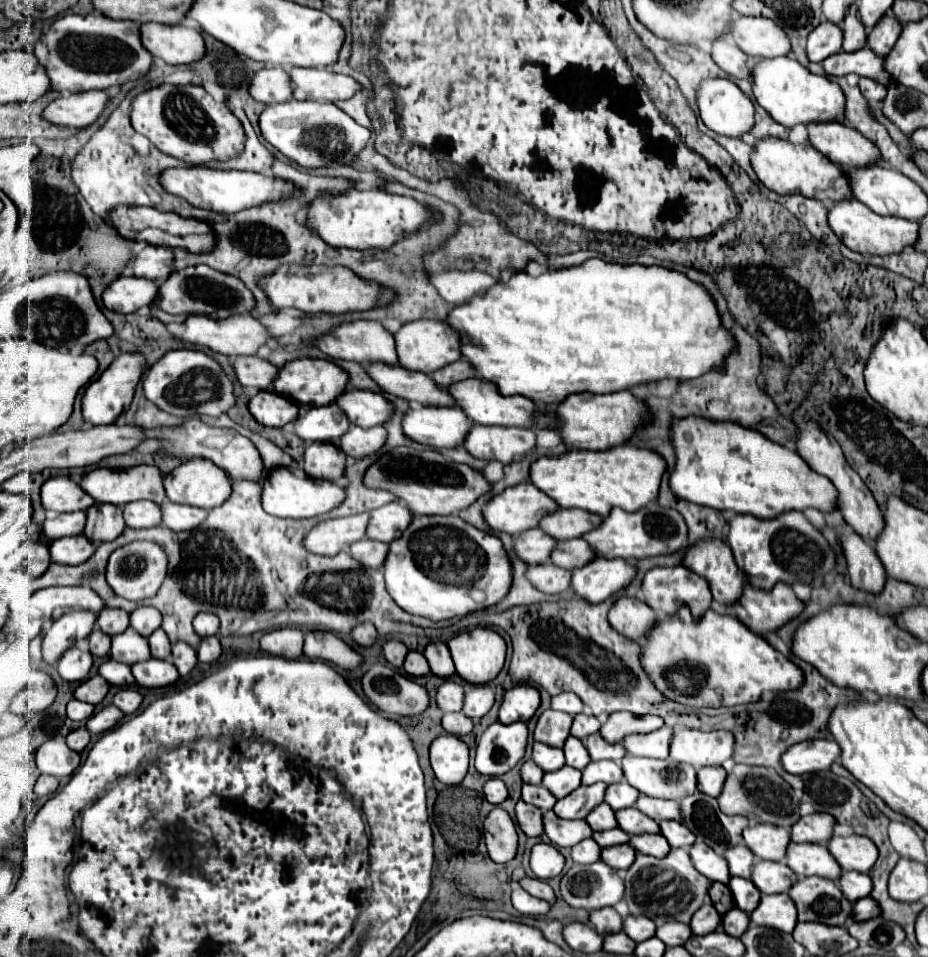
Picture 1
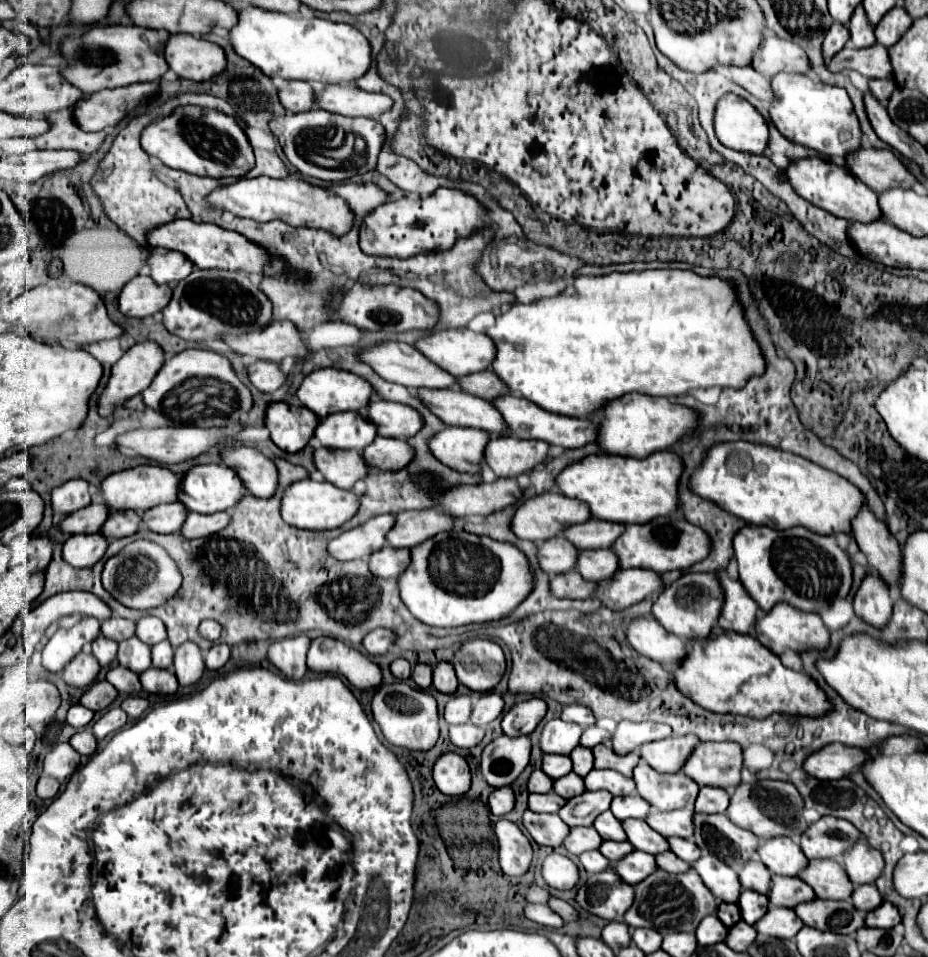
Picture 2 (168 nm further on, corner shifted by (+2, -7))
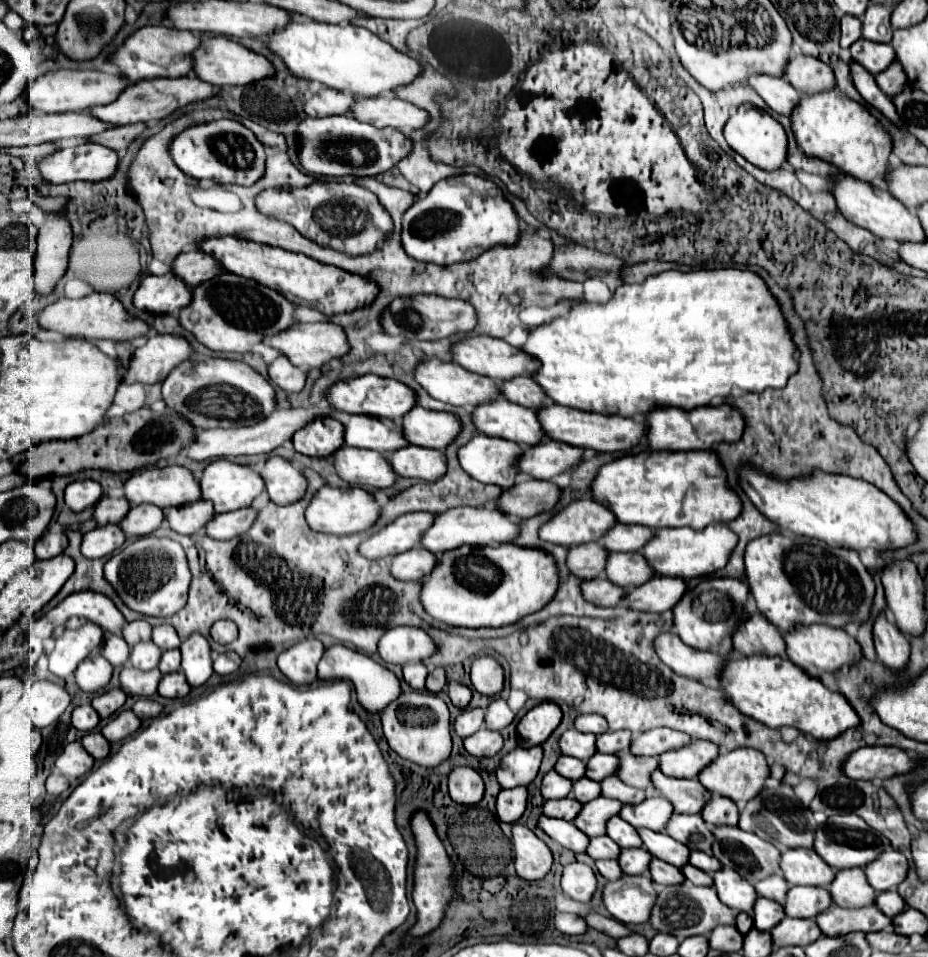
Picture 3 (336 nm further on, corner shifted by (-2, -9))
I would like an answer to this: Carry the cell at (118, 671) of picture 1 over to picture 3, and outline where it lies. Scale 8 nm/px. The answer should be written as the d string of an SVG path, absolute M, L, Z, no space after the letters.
M125 666L119 674L121 680L121 688L127 694L135 694L135 696L145 696L151 698L157 692L157 684L161 680L161 672L157 668L143 672L143 670L135 670L131 666Z

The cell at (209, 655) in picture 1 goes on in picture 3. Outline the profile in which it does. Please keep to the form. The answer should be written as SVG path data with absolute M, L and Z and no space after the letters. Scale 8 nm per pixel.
M229 650L229 652L223 652L223 654L217 656L217 660L213 662L213 670L215 670L217 674L221 674L221 676L227 676L227 674L237 672L239 664L241 664L239 654L235 654L235 652Z

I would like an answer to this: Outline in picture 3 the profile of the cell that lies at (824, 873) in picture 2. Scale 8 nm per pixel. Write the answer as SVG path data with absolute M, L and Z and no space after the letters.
M843 868L837 870L835 880L827 886L831 900L843 908L861 908L873 904L875 890L867 884L863 868Z

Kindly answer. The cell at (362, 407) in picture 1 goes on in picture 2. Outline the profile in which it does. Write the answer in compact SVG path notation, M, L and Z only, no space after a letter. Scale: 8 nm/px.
M387 400L369 402L367 418L377 426L379 436L385 436L385 438L407 440L423 428L423 420L417 410L413 410L411 406L387 402Z

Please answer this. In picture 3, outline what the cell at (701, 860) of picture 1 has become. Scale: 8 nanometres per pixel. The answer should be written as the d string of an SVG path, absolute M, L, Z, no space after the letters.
M721 868L719 872L713 872L713 886L717 890L719 900L723 900L729 908L747 914L753 912L753 902L757 898L757 892L735 870Z

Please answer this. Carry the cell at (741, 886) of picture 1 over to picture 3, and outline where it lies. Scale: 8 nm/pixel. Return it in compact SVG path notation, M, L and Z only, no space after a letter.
M757 898L755 906L753 906L753 922L757 930L769 930L773 928L781 918L785 916L783 906L775 900L767 900L767 898Z

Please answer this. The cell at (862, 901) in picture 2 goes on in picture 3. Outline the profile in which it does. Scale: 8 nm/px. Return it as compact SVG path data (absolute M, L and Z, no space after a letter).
M887 890L887 892L879 892L875 896L875 906L889 918L897 916L903 908L905 908L905 902L903 898L895 892L895 890Z

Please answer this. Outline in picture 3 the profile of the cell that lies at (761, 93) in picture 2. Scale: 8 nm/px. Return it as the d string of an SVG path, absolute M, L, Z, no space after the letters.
M759 74L759 76L751 76L747 82L777 114L791 116L795 104L799 102L799 92L785 78Z

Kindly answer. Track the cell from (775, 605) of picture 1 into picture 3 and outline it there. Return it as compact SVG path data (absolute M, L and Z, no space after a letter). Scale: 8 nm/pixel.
M797 624L791 630L787 630L783 634L785 646L787 646L787 658L797 664L799 668L803 668L809 676L821 676L823 672L835 672L839 668L843 668L845 664L849 664L849 656L855 654L857 658L861 658L861 648L855 642L855 638L851 638L849 634L845 634L841 628L833 628L833 626L825 626L825 624Z

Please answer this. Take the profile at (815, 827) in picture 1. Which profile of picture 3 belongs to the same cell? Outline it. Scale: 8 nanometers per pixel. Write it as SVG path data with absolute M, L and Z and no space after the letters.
M853 814L831 816L823 826L817 828L815 844L813 844L813 850L835 870L853 868L853 866L863 868L865 864L875 860L887 848L889 848L889 842L879 832L869 828L859 816L853 816Z

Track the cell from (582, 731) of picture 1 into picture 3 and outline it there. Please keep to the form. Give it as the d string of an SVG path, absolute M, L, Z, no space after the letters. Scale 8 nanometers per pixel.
M617 730L617 732L605 732L597 736L597 750L605 754L615 754L619 750L629 748L631 744L631 732L629 730Z

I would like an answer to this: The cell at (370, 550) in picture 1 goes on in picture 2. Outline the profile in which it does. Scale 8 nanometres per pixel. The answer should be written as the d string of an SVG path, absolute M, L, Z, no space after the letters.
M385 546L383 550L371 554L369 570L379 578L399 578L403 574L403 570L407 570L409 562L411 562L409 548Z

